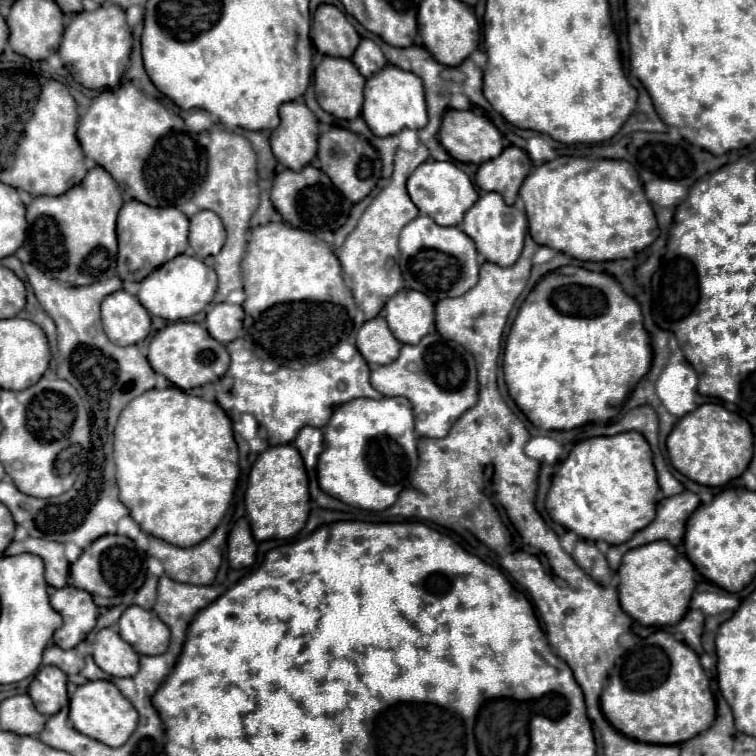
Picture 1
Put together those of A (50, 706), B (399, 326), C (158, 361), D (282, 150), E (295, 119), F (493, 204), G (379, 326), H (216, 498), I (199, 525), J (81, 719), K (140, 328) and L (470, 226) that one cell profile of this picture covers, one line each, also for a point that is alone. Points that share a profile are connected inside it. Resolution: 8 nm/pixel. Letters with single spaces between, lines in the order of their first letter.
A
B
C
D E
F L
G
H I
J
K

